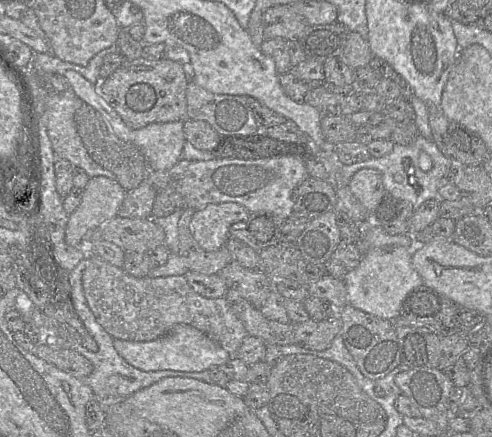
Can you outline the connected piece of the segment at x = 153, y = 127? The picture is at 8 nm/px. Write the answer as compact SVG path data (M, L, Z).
M183 122L151 123L132 130L131 142L144 154L151 171L170 169L181 159L186 142Z

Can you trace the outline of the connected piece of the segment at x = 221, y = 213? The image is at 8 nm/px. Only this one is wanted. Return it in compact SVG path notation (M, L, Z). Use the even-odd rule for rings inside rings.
M234 202L209 204L194 212L190 231L203 250L217 251L225 247L231 226L245 220L249 213L244 206Z

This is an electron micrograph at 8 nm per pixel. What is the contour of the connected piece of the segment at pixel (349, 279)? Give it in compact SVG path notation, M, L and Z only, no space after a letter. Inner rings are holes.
M413 248L367 249L358 263L343 278L348 305L386 320L398 315L404 297L423 284L412 264Z

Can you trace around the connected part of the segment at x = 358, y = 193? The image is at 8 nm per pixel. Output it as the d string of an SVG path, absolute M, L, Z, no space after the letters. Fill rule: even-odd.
M362 168L358 170L352 176L348 187L370 216L373 216L385 197L381 173L375 169Z

